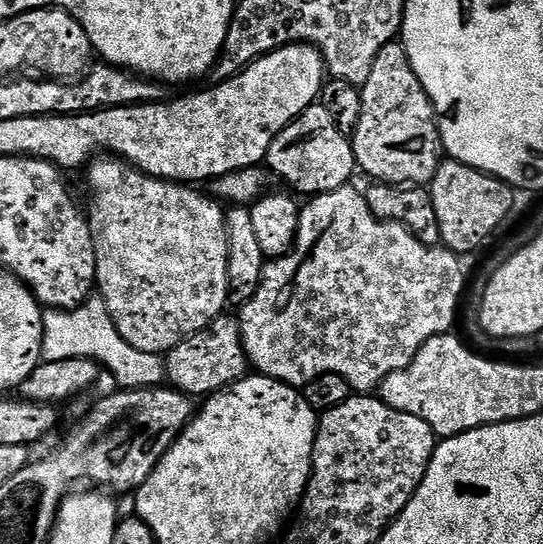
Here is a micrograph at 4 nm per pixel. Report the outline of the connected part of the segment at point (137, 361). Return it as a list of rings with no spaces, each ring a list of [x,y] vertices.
[[[101,297],[85,299],[71,311],[47,310],[42,316],[42,357],[45,361],[68,361],[76,357],[93,359],[99,368],[110,370],[119,388],[142,391],[145,387],[161,387],[167,382],[166,361],[162,355],[132,349],[116,329]]]

